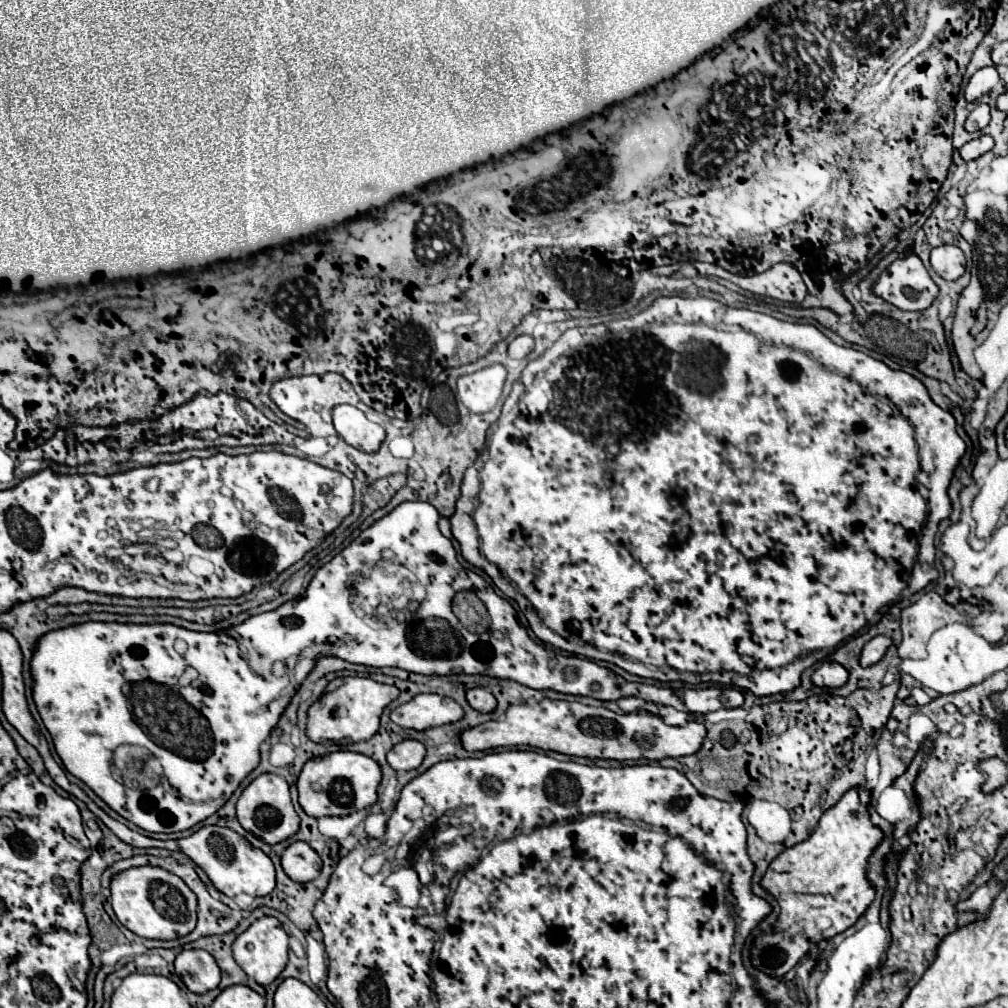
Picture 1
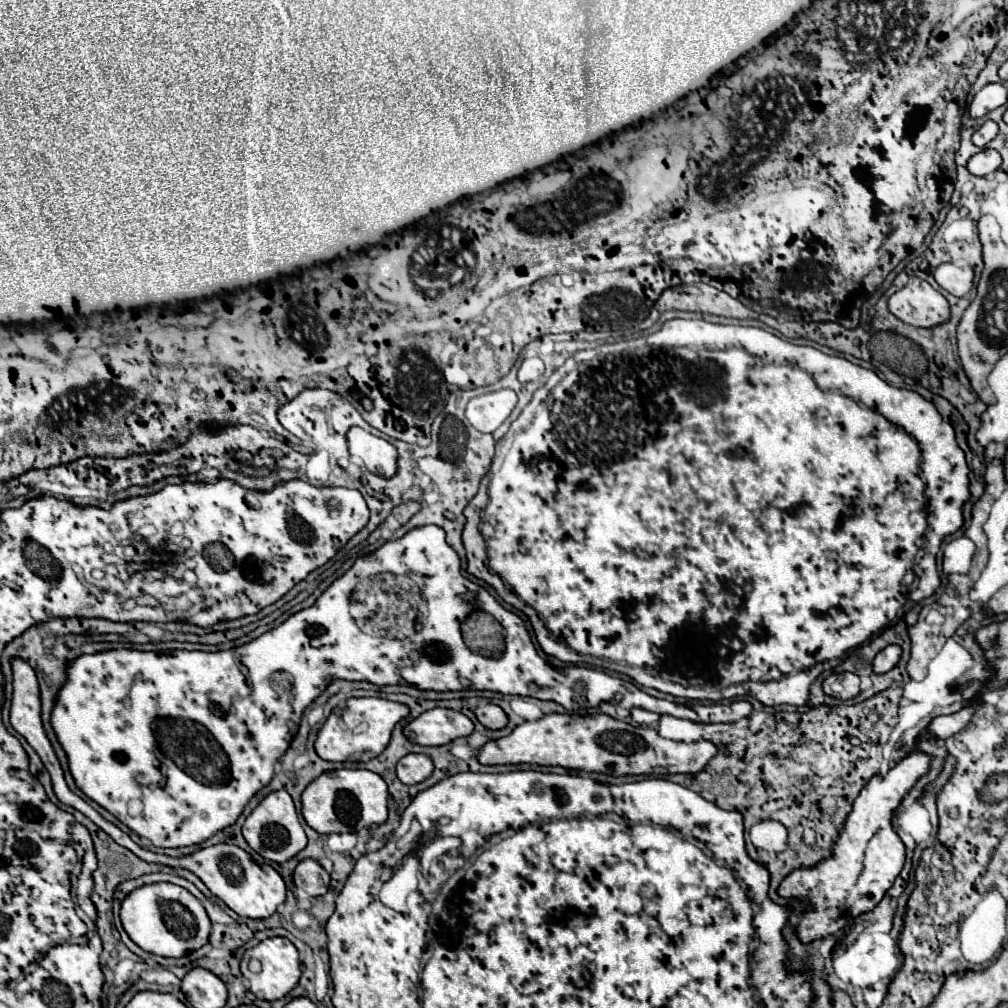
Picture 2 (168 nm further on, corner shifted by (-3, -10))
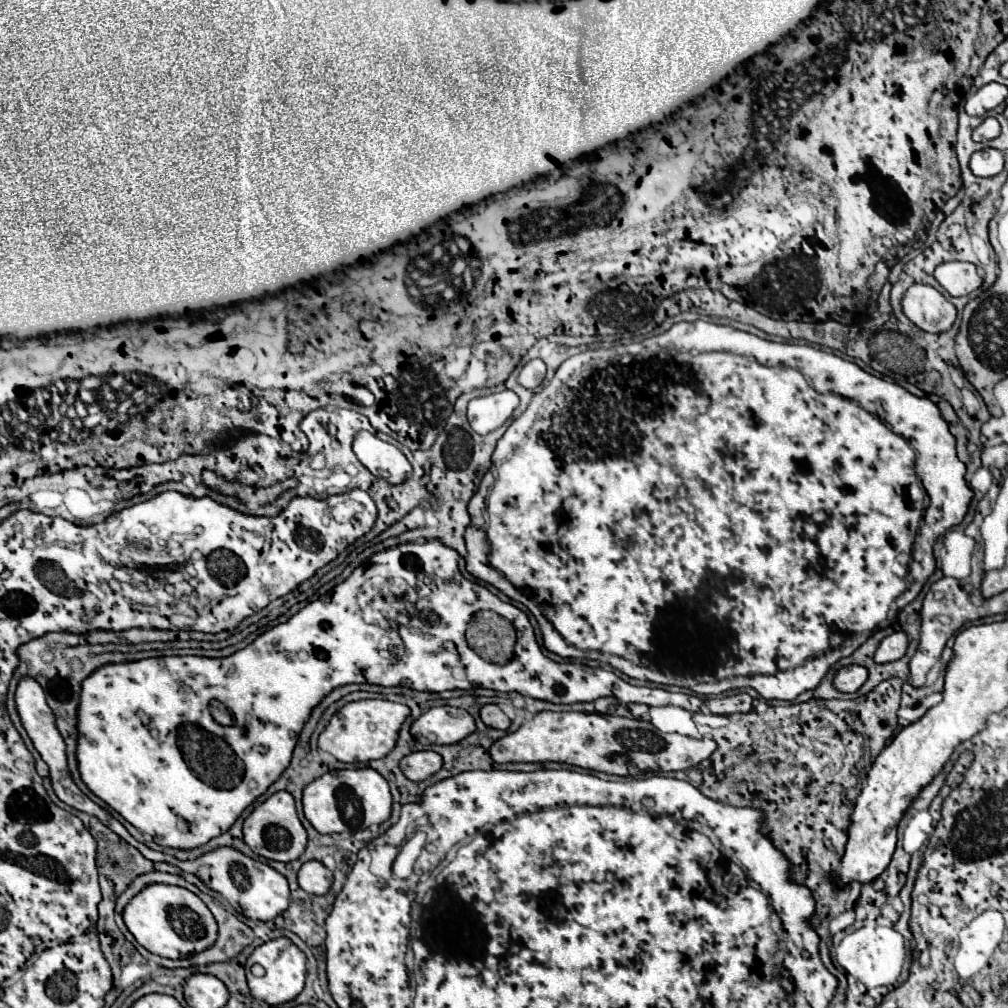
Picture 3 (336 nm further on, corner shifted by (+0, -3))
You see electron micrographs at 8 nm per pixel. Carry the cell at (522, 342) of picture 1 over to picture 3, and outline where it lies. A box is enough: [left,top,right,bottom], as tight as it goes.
[518,360,546,390]

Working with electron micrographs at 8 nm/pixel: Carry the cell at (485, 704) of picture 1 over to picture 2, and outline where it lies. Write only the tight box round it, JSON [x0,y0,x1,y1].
[475,703,507,729]

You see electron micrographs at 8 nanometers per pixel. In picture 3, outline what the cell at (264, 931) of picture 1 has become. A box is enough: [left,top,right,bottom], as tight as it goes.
[246,938,306,1006]

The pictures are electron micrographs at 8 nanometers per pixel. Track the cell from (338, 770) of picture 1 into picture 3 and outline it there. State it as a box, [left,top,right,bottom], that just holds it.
[304,768,392,834]

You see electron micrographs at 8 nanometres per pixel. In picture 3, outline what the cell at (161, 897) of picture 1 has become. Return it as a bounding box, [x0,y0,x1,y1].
[124,884,218,958]

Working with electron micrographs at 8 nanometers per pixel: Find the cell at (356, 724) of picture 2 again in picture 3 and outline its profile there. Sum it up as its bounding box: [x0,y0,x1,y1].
[318,700,410,762]

